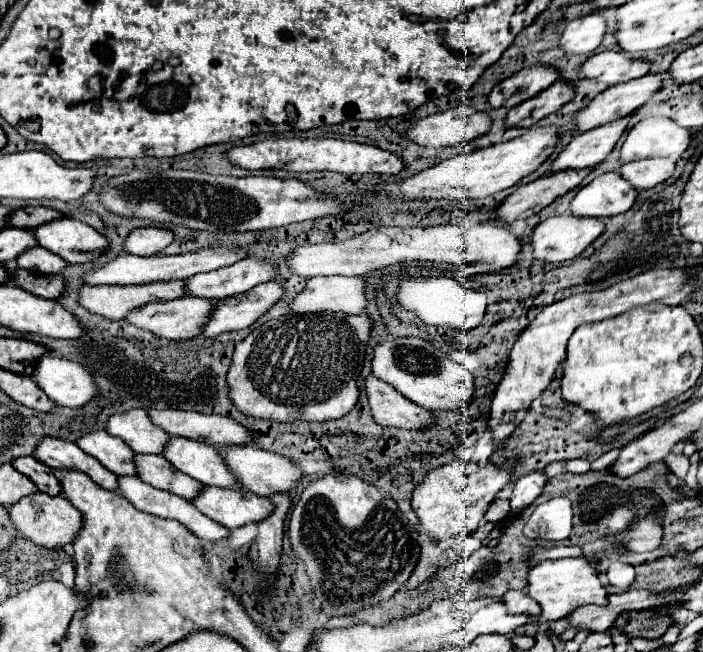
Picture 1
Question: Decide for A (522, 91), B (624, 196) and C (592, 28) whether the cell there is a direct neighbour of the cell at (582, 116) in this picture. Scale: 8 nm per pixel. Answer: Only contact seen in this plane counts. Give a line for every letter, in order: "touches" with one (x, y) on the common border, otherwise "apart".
A: apart
B: apart
C: apart

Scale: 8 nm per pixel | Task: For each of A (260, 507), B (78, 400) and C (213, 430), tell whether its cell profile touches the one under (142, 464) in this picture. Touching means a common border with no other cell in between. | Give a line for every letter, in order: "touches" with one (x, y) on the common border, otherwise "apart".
A: touches (198, 493)
B: apart
C: apart

